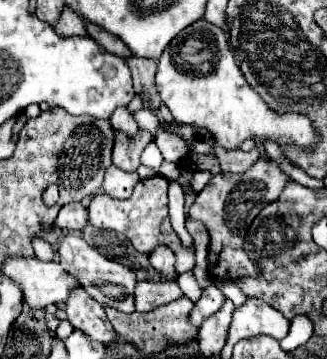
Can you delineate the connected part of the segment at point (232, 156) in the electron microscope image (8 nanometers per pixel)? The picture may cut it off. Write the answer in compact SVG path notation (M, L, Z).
M211 148L207 154L215 156L219 160L221 172L245 172L259 158L259 152L255 148L251 152L243 152L243 150L231 150L229 152L223 148Z

